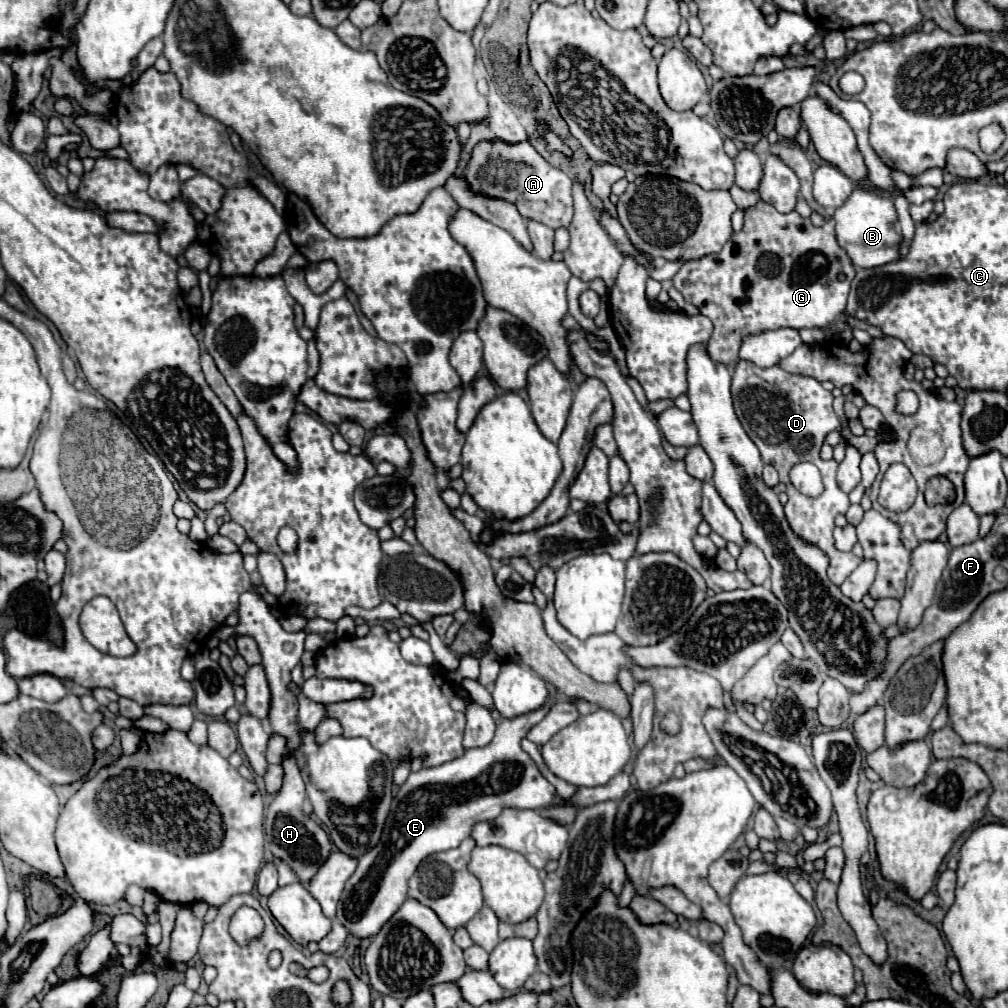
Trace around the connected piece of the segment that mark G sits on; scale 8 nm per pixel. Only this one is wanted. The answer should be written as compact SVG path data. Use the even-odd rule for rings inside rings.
M760 199L754 207L744 211L742 231L732 233L720 253L686 261L672 281L682 297L714 323L714 333L706 343L712 359L720 363L736 363L740 341L746 335L780 327L814 329L842 319L854 275L854 265L848 253L836 243L832 231L812 225L810 219L800 217L796 211L780 213L774 205Z

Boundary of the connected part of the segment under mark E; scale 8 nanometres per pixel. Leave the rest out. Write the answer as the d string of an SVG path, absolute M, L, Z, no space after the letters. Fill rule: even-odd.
M548 699L530 713L502 719L494 739L486 747L468 749L462 757L444 765L422 767L420 771L410 773L392 799L392 809L378 845L358 859L356 873L346 881L340 899L342 915L336 915L336 919L352 935L358 939L376 935L406 901L408 879L420 861L432 853L458 847L460 841L470 835L472 825L498 817L504 807L540 809L554 801L556 787L520 747L520 739L532 725L546 717L552 703L554 699Z

